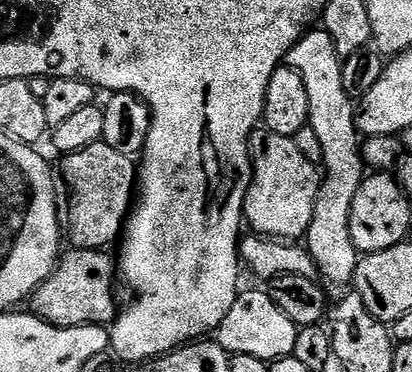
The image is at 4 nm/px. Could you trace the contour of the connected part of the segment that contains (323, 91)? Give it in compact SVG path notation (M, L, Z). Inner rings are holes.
M317 27L297 40L295 47L291 47L285 57L284 64L297 70L307 87L308 128L319 135L321 148L323 180L315 203L315 215L307 234L307 248L322 278L325 276L333 285L348 286L353 280L359 260L355 243L351 243L351 203L355 203L355 191L359 191L367 170L365 162L361 160L355 101L343 87L343 58L331 35L324 28Z

